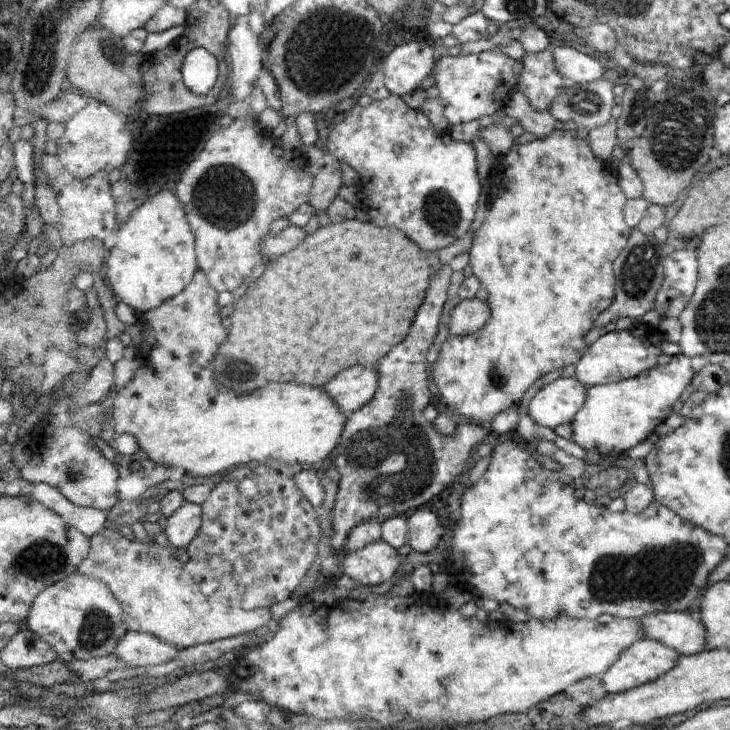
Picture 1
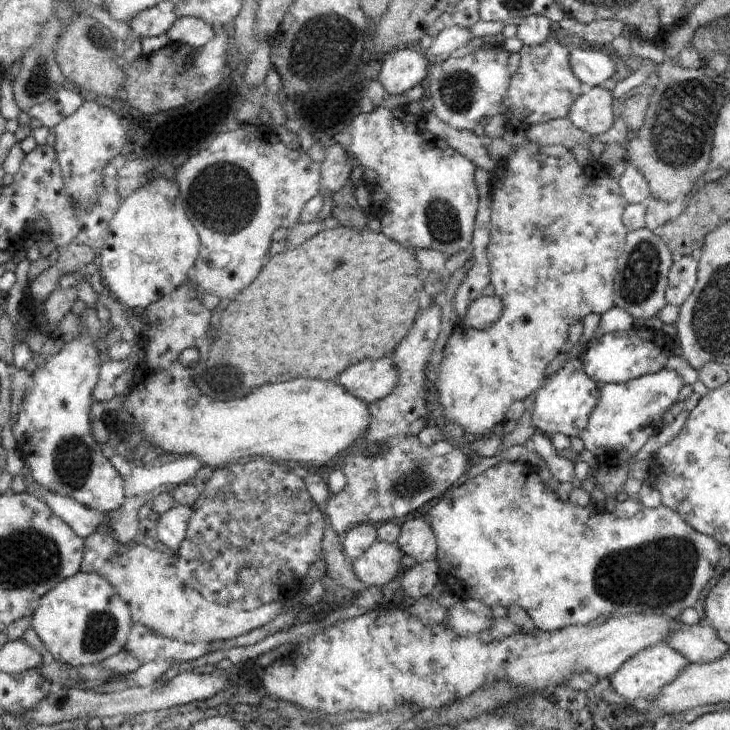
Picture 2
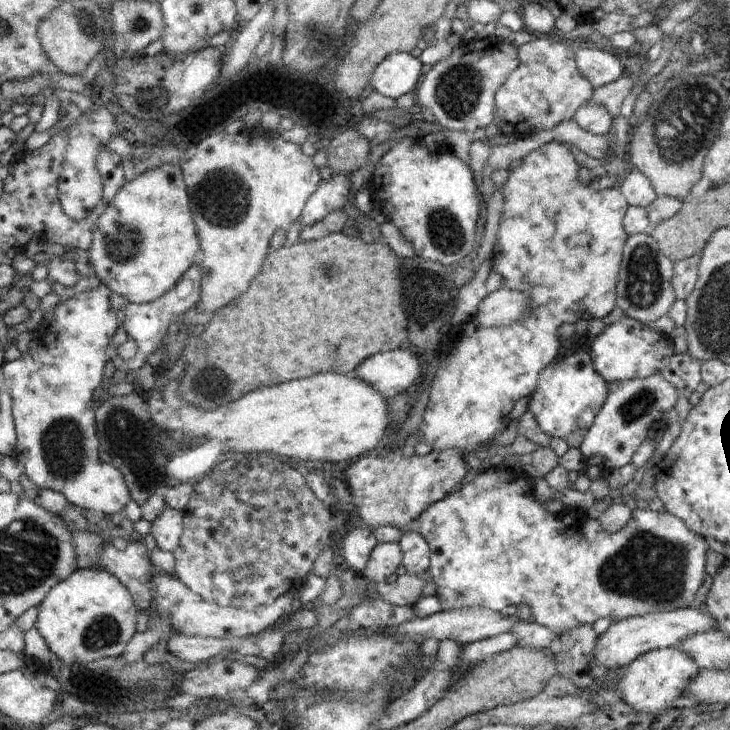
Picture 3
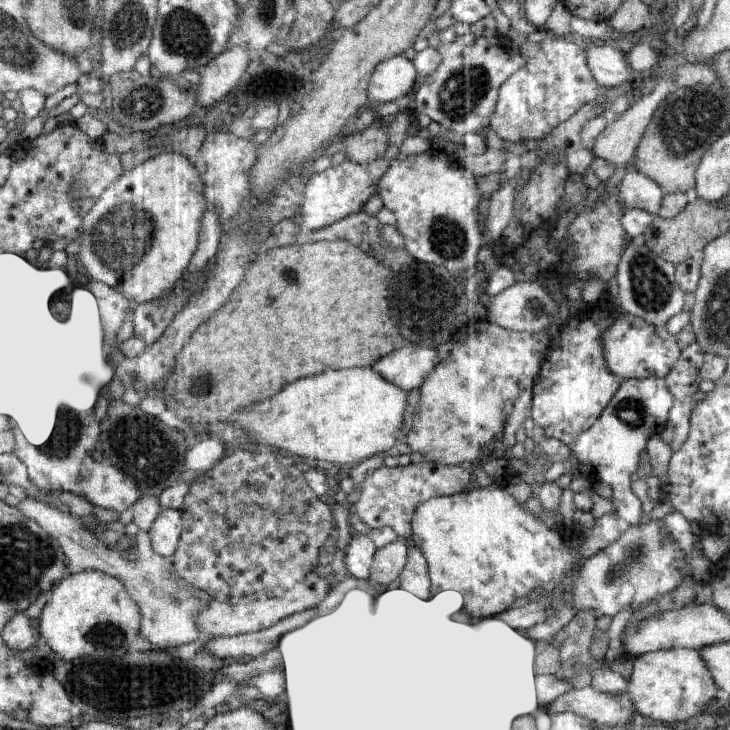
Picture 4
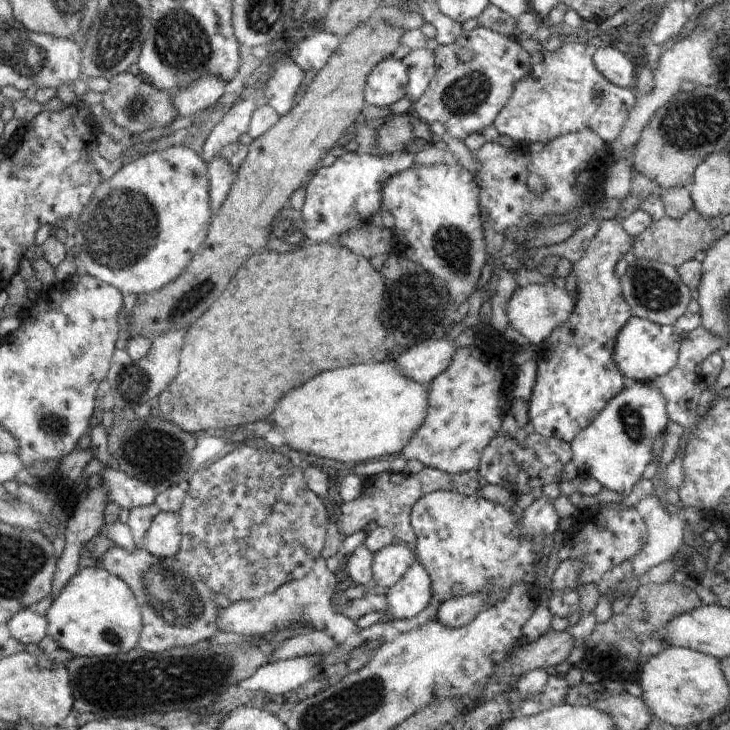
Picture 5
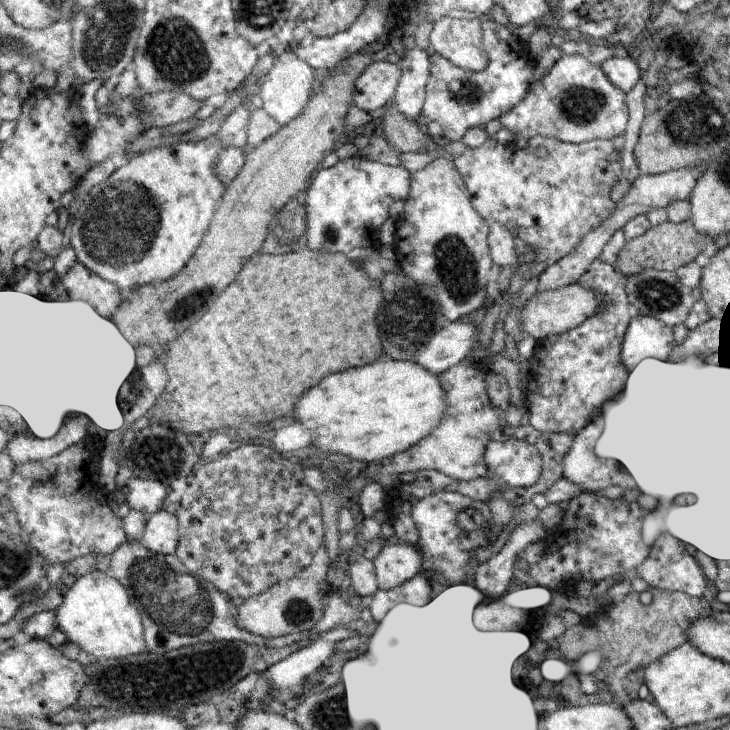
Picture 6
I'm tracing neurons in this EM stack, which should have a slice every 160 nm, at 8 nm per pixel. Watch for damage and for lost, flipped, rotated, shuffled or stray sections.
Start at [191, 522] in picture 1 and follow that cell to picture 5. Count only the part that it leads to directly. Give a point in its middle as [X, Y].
[163, 538]

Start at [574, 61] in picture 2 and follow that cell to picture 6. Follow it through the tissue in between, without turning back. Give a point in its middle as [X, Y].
[623, 72]

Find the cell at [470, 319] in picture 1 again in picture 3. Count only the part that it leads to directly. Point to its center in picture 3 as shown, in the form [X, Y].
[503, 306]

